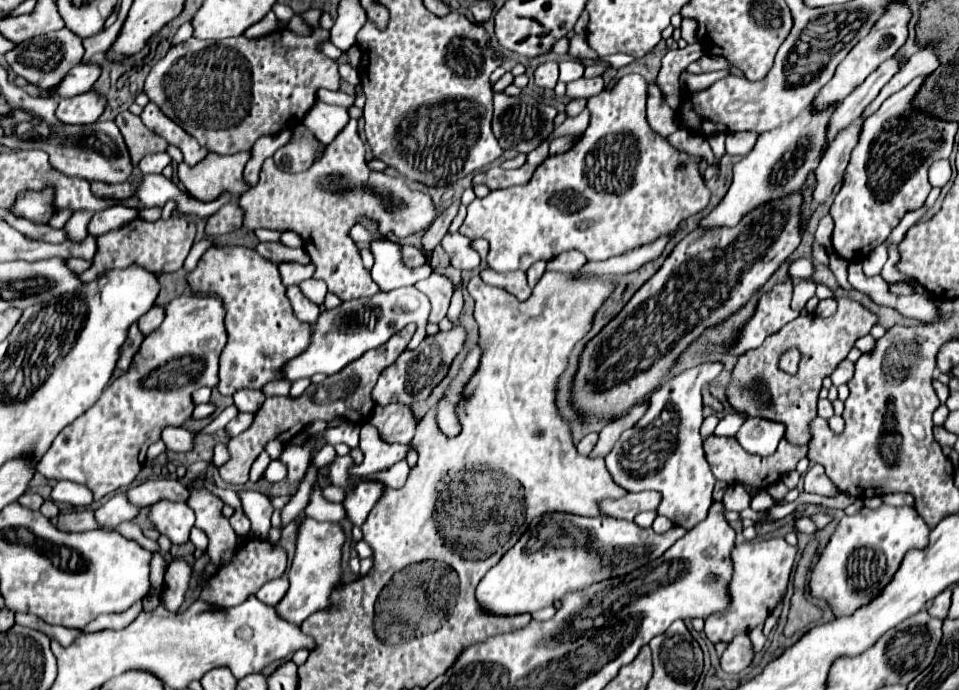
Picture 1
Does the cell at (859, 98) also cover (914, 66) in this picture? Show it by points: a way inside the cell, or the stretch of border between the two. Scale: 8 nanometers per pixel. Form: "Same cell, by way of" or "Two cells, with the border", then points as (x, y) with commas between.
Two cells, with the border (861, 118), (865, 108), (878, 96), (882, 87), (885, 87), (886, 83), (889, 83), (890, 79), (893, 79), (893, 76), (898, 74), (901, 65)

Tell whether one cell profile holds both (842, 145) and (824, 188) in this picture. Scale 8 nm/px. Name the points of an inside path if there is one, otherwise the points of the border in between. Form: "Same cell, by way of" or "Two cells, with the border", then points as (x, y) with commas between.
Same cell, by way of (828, 167)

